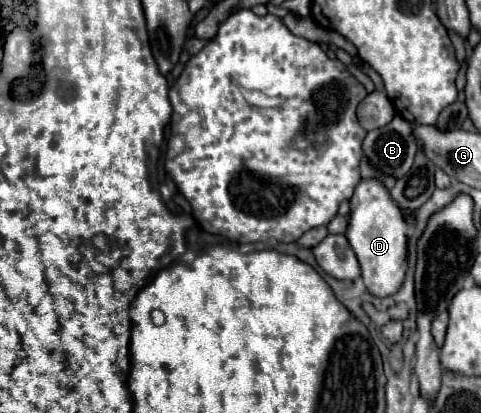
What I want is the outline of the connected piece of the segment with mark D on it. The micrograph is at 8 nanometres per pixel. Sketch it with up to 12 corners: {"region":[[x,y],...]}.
{"region":[[377,181],[351,197],[347,241],[367,291],[389,297],[407,271],[401,209]]}

